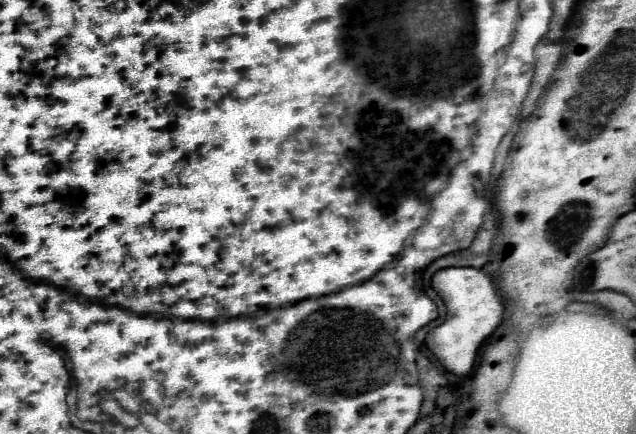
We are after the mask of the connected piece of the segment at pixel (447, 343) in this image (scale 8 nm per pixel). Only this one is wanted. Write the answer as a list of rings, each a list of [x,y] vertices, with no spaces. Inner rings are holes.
[[[474,267],[440,269],[432,277],[432,287],[446,305],[446,321],[426,335],[426,345],[444,365],[444,369],[452,371],[454,375],[466,375],[474,367],[476,351],[482,345],[482,341],[500,325],[504,307],[500,303],[500,297],[496,295],[490,275],[484,273],[482,269]]]

